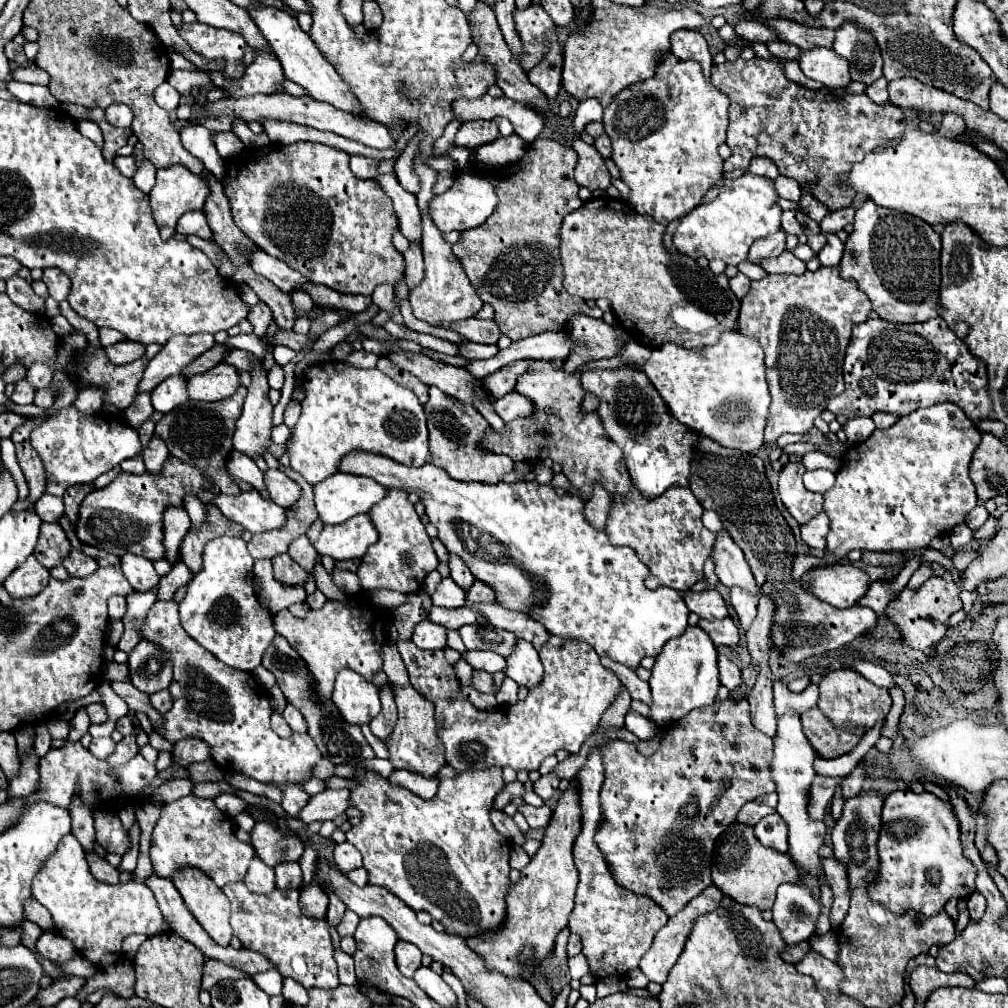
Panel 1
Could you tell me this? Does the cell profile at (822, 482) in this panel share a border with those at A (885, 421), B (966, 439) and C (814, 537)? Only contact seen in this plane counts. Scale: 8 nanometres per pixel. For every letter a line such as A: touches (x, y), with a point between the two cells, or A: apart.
A: apart
B: touches (832, 485)
C: apart

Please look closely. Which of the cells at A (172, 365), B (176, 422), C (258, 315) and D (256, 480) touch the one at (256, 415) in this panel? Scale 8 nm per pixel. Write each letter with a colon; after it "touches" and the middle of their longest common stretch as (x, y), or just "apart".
A: apart
B: touches (238, 419)
C: apart
D: touches (244, 454)

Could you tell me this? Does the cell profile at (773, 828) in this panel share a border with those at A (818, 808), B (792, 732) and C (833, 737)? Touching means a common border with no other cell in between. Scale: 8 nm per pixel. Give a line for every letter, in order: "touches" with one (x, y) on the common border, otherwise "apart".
A: apart
B: touches (787, 829)
C: apart

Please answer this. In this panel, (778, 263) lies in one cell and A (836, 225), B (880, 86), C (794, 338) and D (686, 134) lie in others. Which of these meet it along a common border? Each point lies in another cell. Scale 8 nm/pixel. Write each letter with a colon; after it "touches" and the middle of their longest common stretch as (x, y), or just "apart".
A: apart
B: apart
C: touches (788, 273)
D: apart

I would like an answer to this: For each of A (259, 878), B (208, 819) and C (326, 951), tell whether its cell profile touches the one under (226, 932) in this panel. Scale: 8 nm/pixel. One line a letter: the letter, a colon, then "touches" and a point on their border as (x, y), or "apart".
A: apart
B: touches (199, 871)
C: touches (230, 910)

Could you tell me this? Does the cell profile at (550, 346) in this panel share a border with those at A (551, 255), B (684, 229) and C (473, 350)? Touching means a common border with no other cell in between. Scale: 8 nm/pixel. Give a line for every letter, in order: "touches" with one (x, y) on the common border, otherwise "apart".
A: touches (538, 334)
B: apart
C: touches (485, 358)

